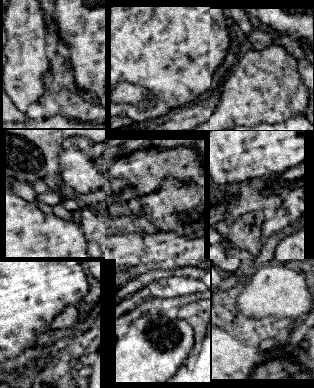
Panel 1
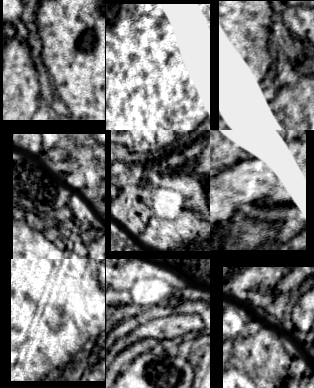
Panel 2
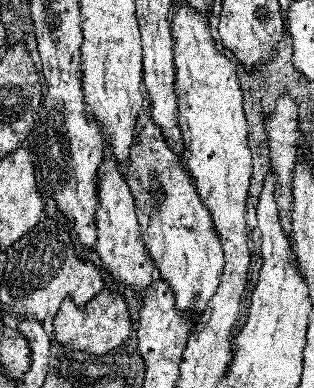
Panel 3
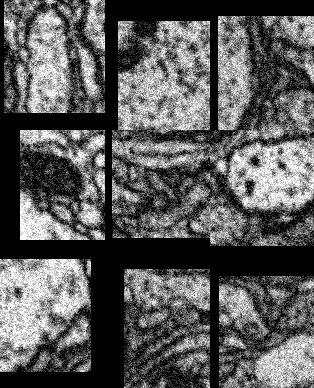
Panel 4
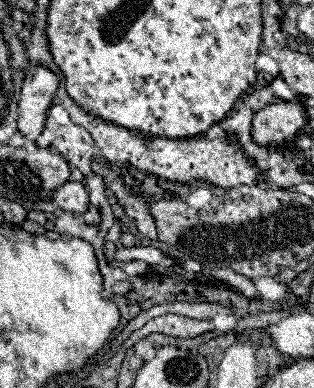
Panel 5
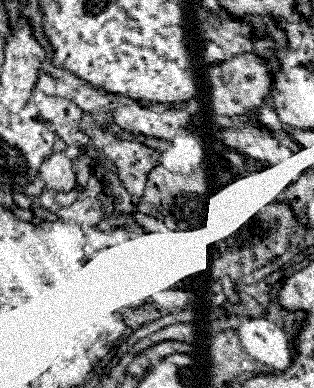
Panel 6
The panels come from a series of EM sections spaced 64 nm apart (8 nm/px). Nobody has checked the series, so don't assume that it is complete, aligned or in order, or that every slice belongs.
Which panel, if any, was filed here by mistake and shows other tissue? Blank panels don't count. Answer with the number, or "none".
3

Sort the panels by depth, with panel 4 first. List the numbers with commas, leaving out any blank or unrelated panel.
4, 1, 2, 6, 5

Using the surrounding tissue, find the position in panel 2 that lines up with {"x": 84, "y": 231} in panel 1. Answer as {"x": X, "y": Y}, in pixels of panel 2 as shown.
{"x": 95, "y": 262}

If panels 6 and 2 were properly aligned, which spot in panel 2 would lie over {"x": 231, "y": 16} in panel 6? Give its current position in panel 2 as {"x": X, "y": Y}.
{"x": 310, "y": 40}

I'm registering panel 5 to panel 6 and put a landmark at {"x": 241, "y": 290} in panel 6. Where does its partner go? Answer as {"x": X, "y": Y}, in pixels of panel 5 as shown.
{"x": 280, "y": 285}

